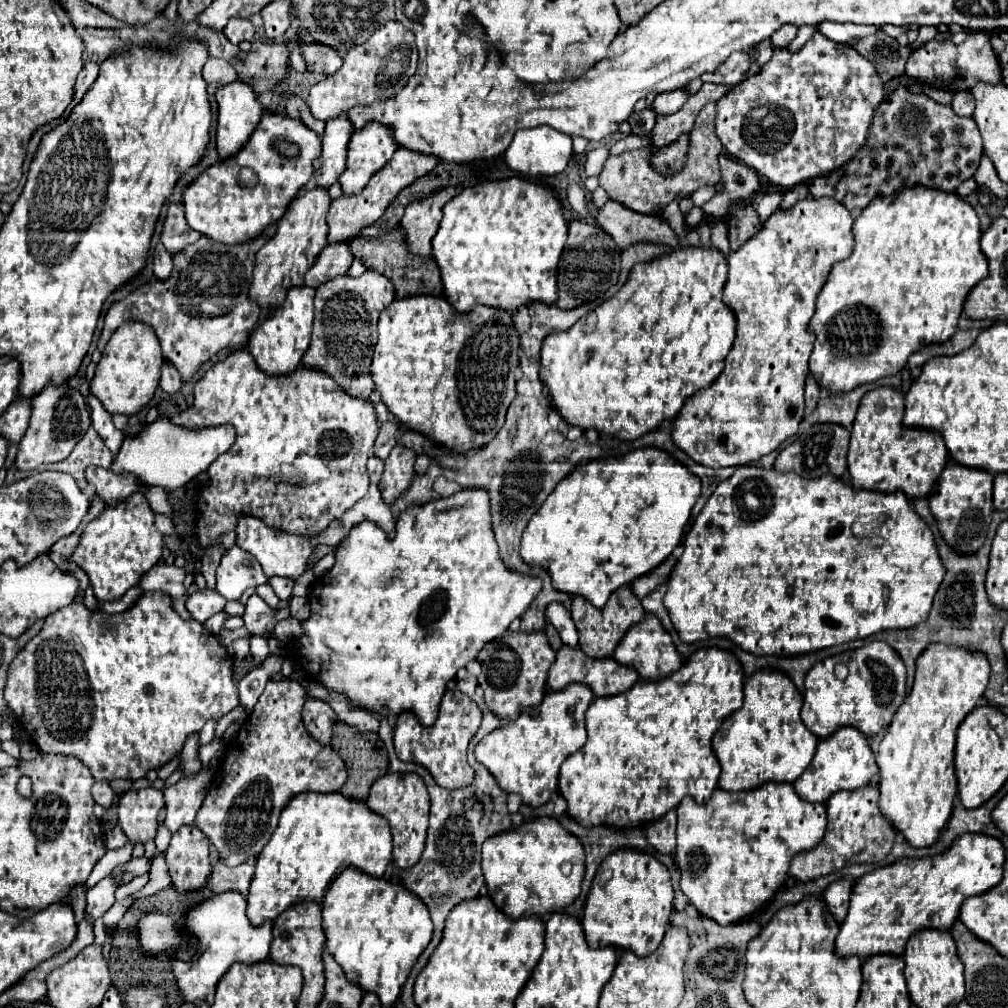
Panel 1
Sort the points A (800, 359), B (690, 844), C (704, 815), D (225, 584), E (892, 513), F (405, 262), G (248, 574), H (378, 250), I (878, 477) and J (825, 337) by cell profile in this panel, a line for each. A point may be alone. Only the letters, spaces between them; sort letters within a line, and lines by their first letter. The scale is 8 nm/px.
A
B C
D G
E
F H
I
J

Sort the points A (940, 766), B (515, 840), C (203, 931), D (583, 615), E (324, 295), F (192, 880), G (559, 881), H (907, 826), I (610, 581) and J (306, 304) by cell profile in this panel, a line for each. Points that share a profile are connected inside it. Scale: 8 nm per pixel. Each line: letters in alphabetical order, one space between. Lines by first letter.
A H
B G
C
D
E
F
I
J

